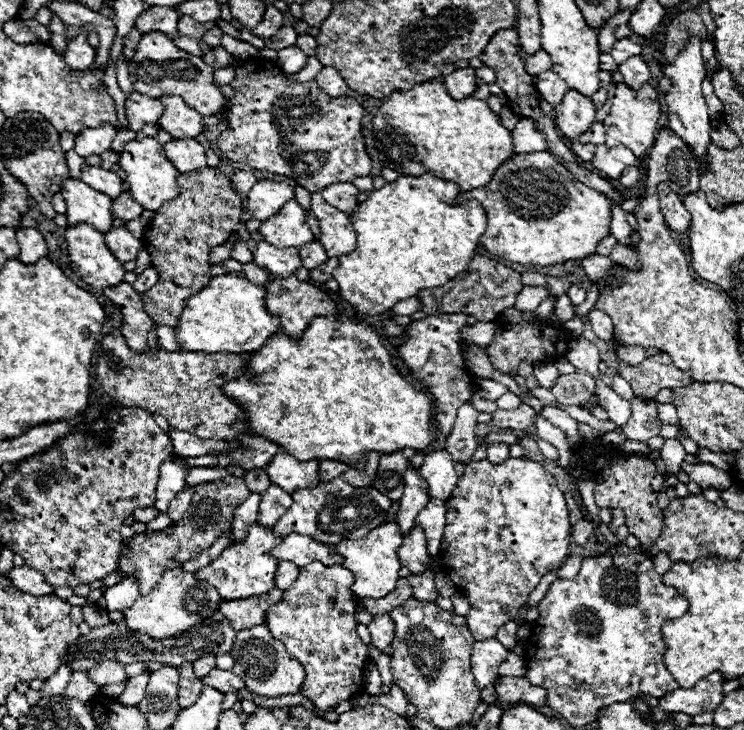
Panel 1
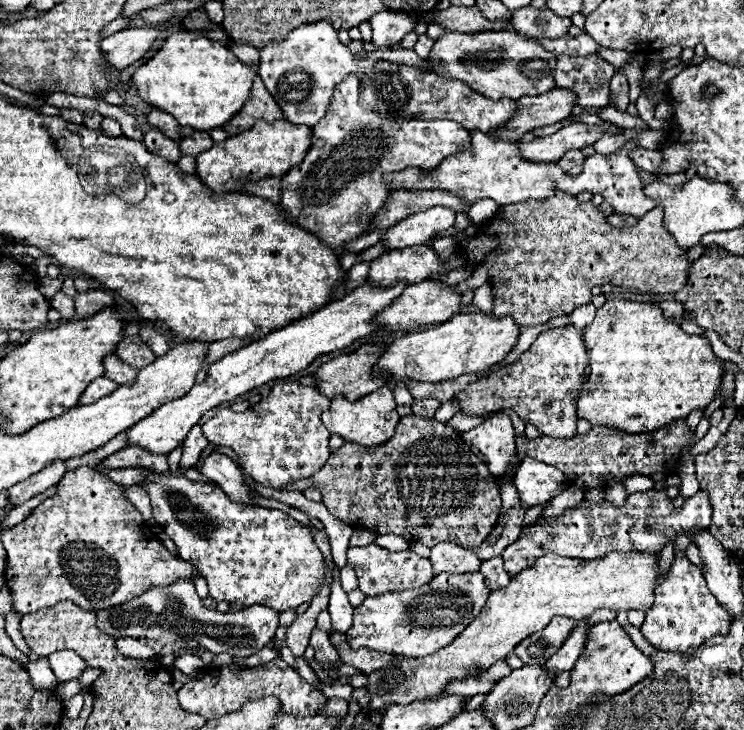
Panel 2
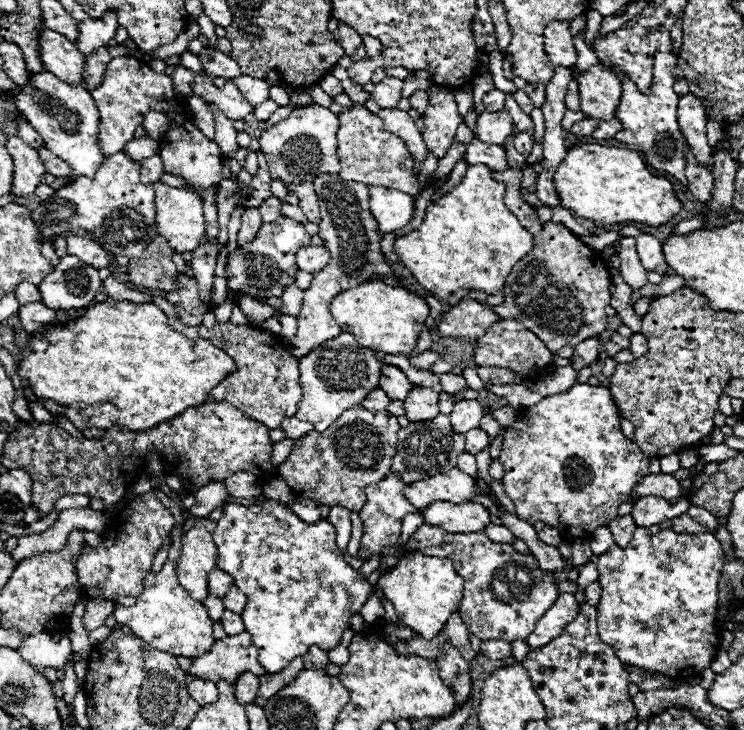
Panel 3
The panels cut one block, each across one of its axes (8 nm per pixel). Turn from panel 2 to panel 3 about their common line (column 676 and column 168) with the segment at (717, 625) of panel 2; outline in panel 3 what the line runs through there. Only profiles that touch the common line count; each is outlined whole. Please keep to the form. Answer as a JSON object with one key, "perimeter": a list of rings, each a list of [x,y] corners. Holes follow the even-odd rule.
{"perimeter":[[[174,530],[168,560],[162,566],[162,570],[160,572],[148,572],[144,576],[144,592],[138,596],[136,604],[130,606],[130,608],[116,604],[114,618],[116,618],[118,624],[128,626],[132,630],[132,634],[146,640],[150,646],[154,646],[158,650],[166,650],[174,656],[198,658],[198,656],[206,654],[214,644],[214,636],[212,636],[214,620],[206,614],[204,604],[192,600],[186,594],[186,590],[180,586],[180,582],[176,578],[176,562],[178,562],[178,556],[180,556],[180,540],[182,540],[182,532]]]}

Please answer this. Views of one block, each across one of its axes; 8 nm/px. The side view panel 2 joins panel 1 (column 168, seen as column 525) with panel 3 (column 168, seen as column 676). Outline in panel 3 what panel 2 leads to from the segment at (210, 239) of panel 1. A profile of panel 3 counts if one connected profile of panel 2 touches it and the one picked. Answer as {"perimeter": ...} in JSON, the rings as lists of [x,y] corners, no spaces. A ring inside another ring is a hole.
{"perimeter":[[[156,236],[146,252],[140,258],[128,262],[130,282],[144,288],[158,288],[164,292],[174,290],[178,270],[172,262],[174,250],[168,246],[168,240]]]}

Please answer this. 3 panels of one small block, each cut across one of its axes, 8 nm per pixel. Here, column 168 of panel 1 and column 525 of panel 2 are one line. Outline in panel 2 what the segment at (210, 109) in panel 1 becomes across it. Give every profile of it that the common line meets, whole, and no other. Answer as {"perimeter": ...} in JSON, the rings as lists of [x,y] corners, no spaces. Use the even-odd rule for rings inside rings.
{"perimeter":[[[486,30],[476,34],[448,32],[446,36],[436,40],[430,58],[434,60],[434,72],[438,72],[440,76],[464,80],[472,90],[490,100],[500,98],[518,100],[522,96],[544,94],[556,86],[554,84],[556,56],[546,52],[536,40],[522,38],[514,30],[500,32]]]}

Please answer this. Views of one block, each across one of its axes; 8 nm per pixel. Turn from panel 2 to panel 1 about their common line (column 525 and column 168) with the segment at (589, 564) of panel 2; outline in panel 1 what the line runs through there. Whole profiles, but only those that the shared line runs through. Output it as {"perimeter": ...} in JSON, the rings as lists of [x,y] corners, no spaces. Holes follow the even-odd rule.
{"perimeter":[[[174,568],[174,570],[166,570],[160,582],[156,584],[156,588],[146,596],[138,596],[138,600],[122,614],[130,630],[142,632],[150,638],[164,640],[168,636],[176,636],[178,632],[186,632],[186,628],[212,616],[218,610],[218,604],[220,604],[218,592],[210,584],[196,580],[192,572]]]}

